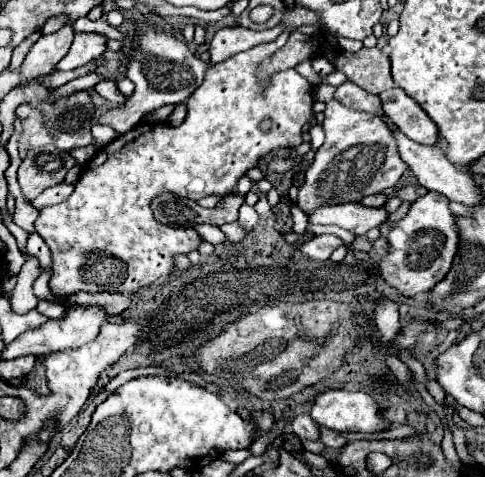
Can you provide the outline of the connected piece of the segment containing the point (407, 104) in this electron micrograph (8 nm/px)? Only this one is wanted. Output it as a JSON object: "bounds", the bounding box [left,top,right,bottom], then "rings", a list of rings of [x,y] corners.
{"bounds":[379,86,439,146],"rings":[[[395,86],[387,92],[381,92],[379,96],[383,100],[385,114],[405,136],[429,146],[439,140],[435,122],[423,112],[423,108],[411,96],[405,94],[405,90]]]}

